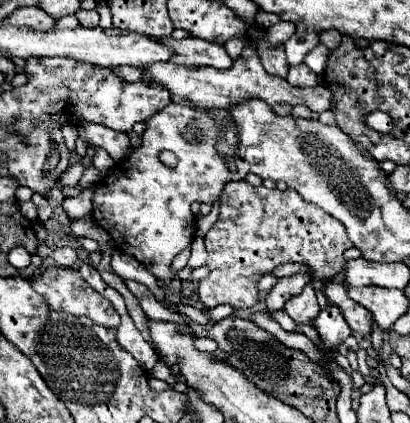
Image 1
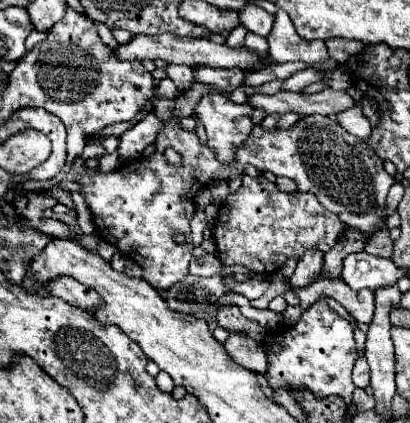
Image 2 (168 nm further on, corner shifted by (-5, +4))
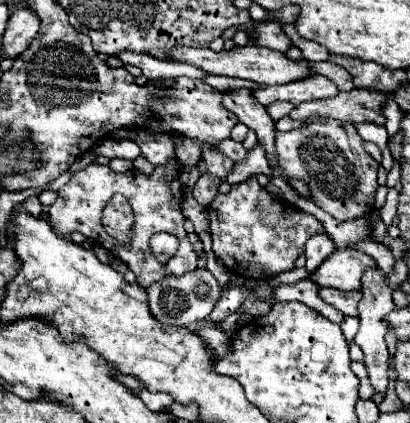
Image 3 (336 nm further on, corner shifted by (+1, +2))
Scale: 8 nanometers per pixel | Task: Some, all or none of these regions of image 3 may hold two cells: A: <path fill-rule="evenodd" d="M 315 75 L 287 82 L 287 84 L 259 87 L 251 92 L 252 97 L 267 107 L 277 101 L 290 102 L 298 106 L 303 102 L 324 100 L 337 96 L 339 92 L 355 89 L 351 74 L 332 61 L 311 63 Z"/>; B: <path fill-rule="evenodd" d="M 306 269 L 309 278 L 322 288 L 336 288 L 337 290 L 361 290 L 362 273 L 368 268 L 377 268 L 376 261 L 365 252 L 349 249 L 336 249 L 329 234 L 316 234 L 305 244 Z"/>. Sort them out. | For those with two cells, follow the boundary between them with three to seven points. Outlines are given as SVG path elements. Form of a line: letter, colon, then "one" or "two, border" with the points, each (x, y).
A: two, border (315, 74), (325, 75), (339, 91)
B: two, border (336, 249), (314, 271), (309, 273)

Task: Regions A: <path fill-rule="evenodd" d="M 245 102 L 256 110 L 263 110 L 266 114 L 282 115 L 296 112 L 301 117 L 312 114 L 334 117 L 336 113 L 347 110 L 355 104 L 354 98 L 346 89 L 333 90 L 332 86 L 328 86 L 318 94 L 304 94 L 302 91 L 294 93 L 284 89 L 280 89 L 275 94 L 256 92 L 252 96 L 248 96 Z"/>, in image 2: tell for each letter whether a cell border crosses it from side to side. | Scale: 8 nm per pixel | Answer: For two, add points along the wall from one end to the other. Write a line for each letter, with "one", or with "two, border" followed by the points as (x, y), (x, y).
A: one

